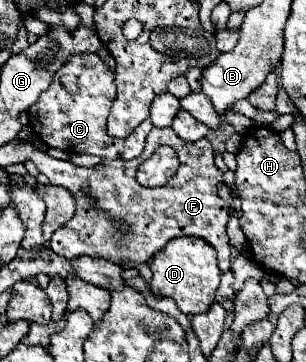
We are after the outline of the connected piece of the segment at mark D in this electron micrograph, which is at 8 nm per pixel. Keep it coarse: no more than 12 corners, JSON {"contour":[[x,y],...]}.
{"contour":[[181,236],[151,258],[153,292],[181,312],[213,304],[217,250]]}

